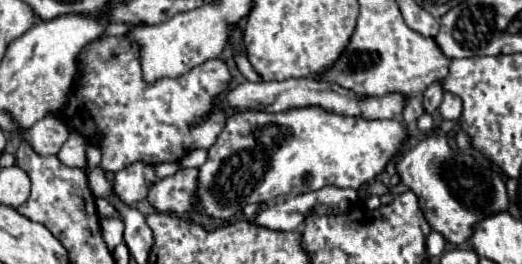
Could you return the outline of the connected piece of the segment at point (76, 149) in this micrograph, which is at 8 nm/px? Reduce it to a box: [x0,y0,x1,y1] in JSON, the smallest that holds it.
[57,131,87,167]

